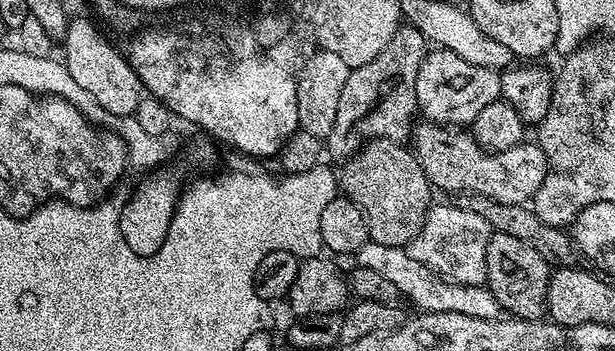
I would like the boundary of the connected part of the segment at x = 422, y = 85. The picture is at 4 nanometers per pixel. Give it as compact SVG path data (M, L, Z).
M439 47L424 54L416 80L416 107L423 116L424 113L428 116L425 118L429 122L445 127L468 127L489 103L498 100L501 95L497 70L476 67L454 51Z

